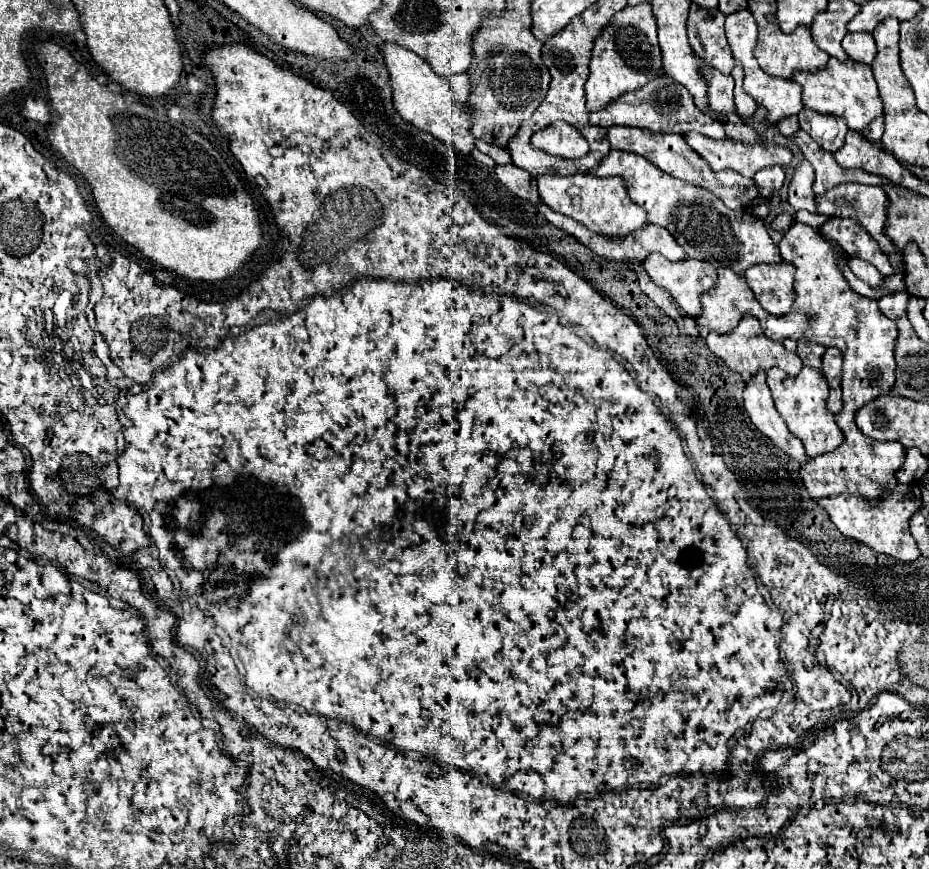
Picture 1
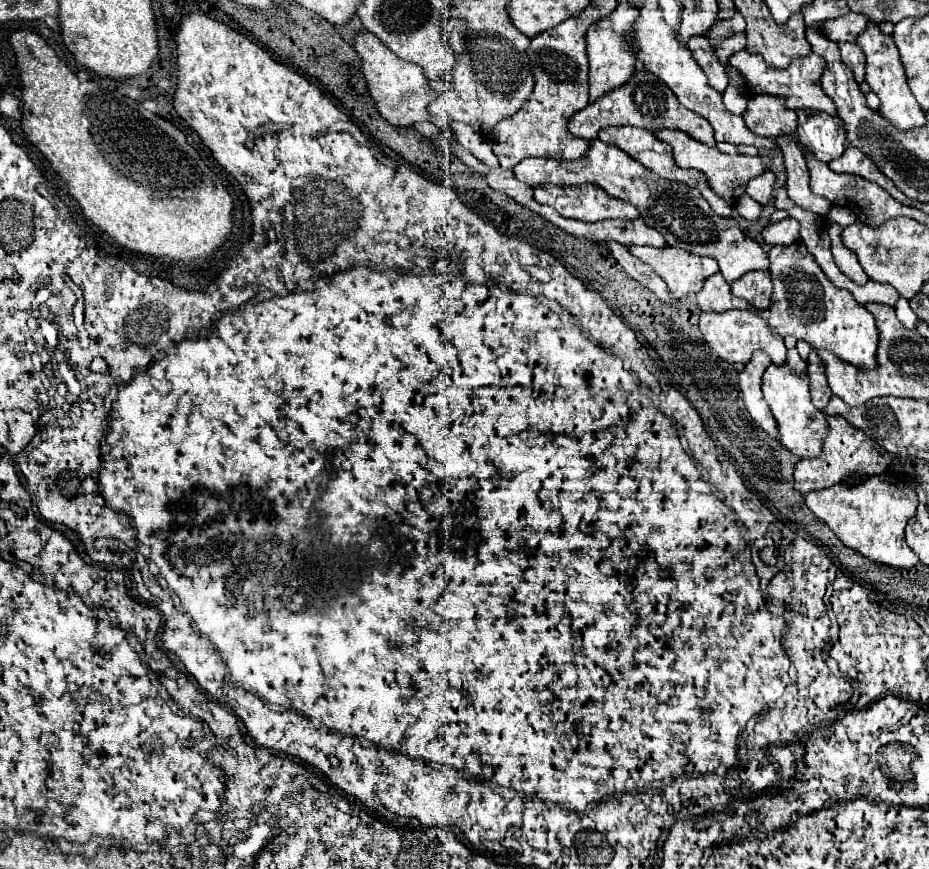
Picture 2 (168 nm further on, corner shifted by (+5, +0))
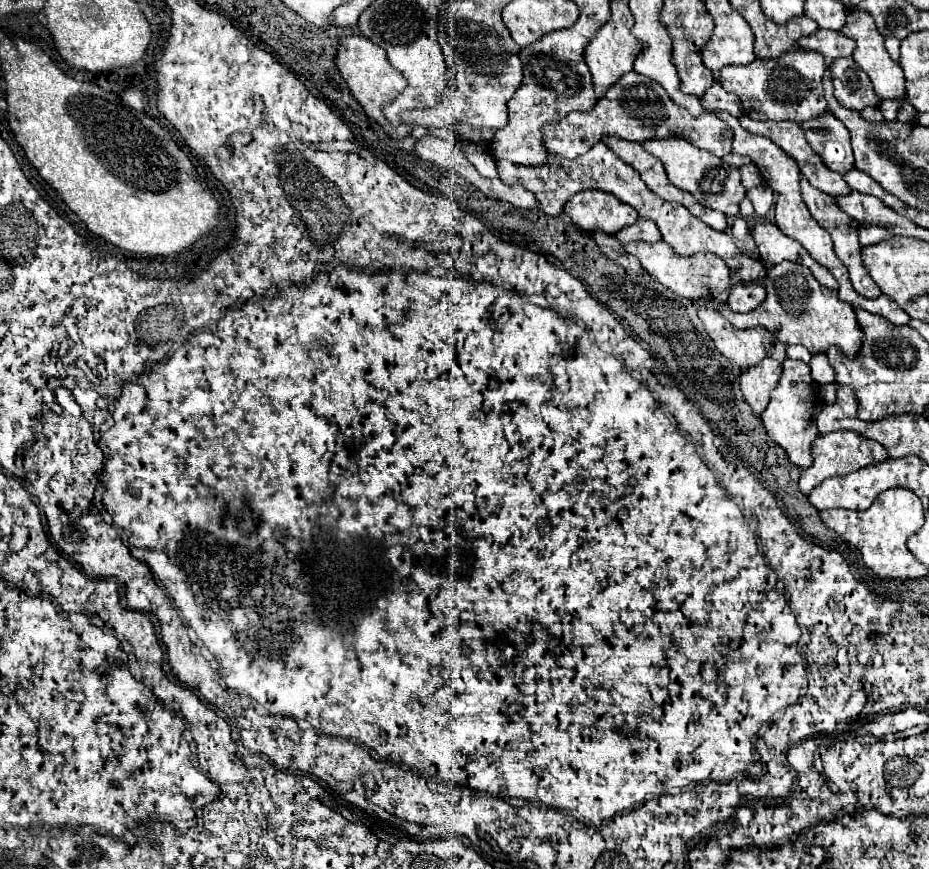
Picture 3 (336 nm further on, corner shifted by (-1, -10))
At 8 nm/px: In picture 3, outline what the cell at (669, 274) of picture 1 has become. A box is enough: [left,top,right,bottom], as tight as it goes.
[625,241,731,299]

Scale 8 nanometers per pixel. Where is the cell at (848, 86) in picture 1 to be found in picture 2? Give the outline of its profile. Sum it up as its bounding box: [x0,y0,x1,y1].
[729,51,835,115]

